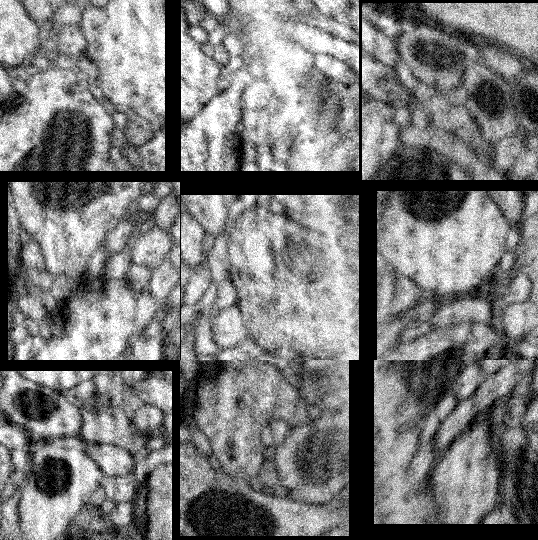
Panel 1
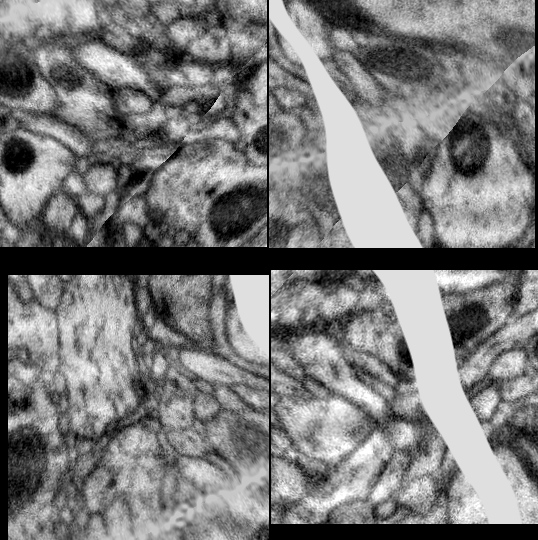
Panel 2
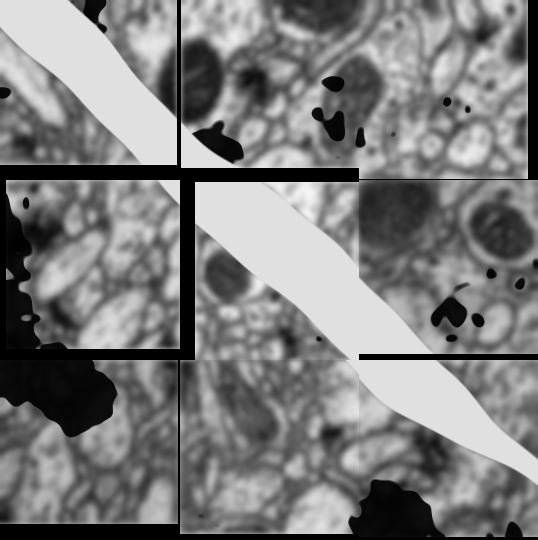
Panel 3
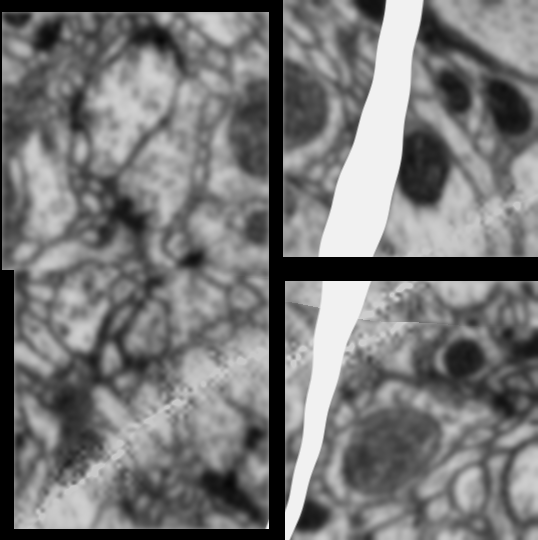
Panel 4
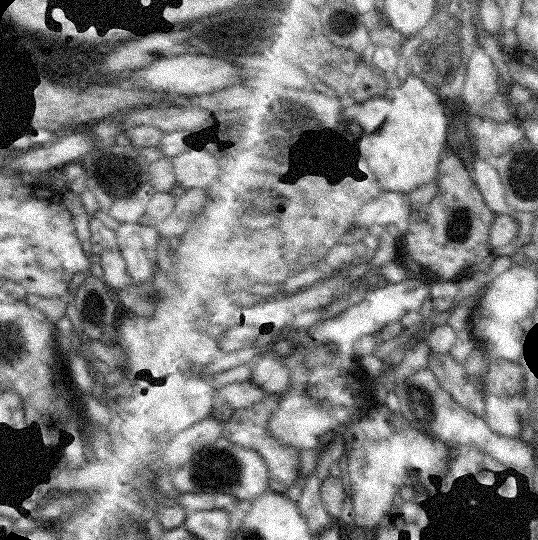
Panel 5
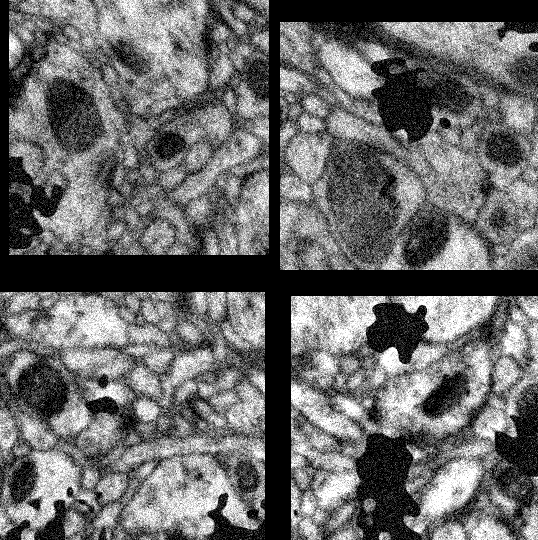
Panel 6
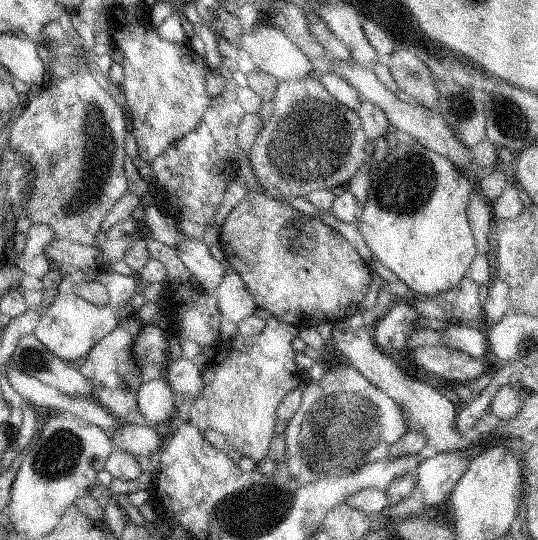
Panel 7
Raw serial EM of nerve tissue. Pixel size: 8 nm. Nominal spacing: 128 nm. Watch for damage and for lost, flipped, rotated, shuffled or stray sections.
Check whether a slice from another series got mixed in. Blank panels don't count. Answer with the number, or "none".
3

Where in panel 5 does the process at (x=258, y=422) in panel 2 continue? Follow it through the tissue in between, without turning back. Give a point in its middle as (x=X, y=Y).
(x=196, y=170)

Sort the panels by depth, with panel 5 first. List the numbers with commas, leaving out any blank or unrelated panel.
5, 6, 2, 1, 7, 4

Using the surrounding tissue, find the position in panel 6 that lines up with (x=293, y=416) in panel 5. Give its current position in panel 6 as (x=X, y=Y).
(x=143, y=411)

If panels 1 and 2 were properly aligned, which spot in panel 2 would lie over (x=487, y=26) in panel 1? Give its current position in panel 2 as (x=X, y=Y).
(x=449, y=28)

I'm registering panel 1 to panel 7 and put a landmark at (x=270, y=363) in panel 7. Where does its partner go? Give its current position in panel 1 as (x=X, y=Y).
(x=258, y=381)

